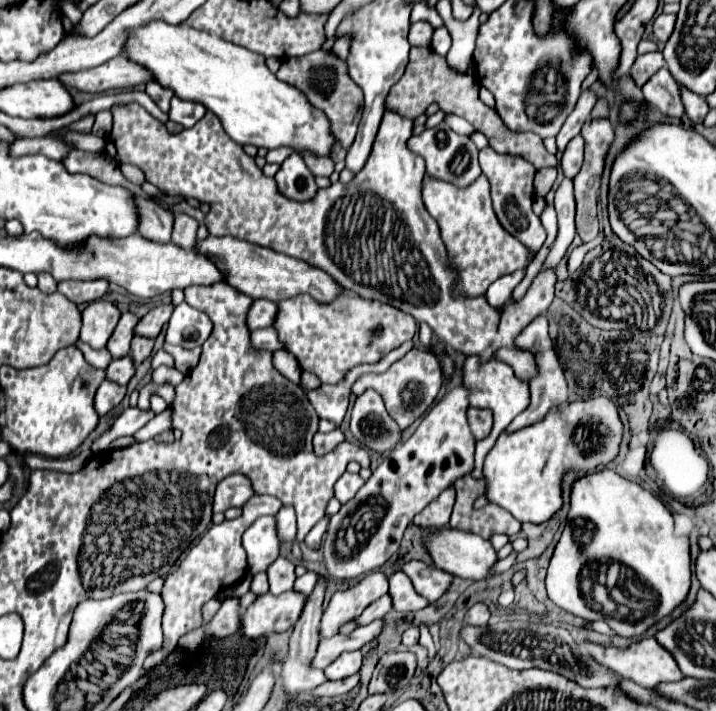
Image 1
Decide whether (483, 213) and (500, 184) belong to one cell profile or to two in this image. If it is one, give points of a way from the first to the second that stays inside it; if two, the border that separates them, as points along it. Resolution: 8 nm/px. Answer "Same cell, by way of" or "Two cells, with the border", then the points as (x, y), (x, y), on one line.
Two cells, with the border (482, 173), (489, 181), (492, 207), (501, 226), (511, 236), (515, 236), (521, 244), (524, 244), (531, 256)

